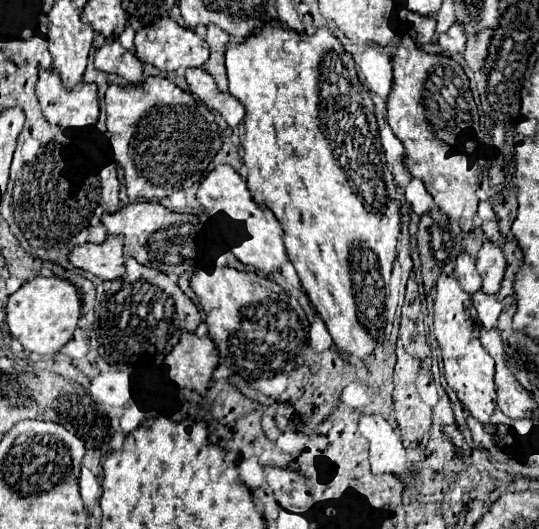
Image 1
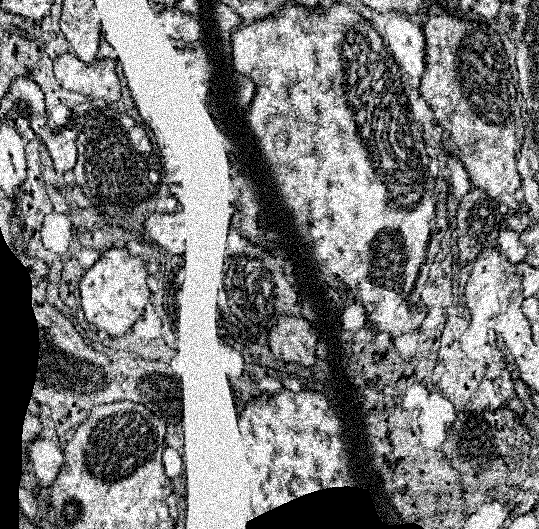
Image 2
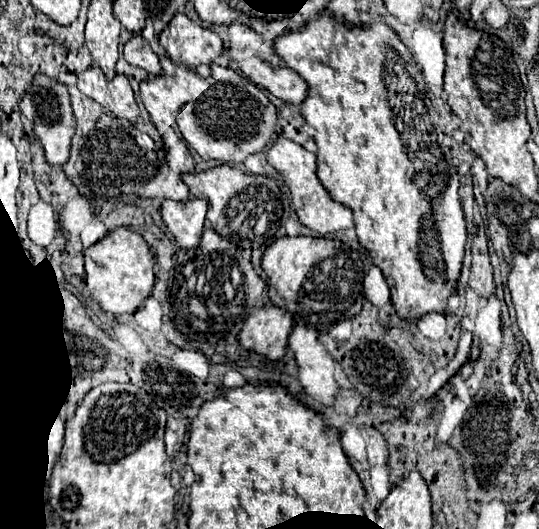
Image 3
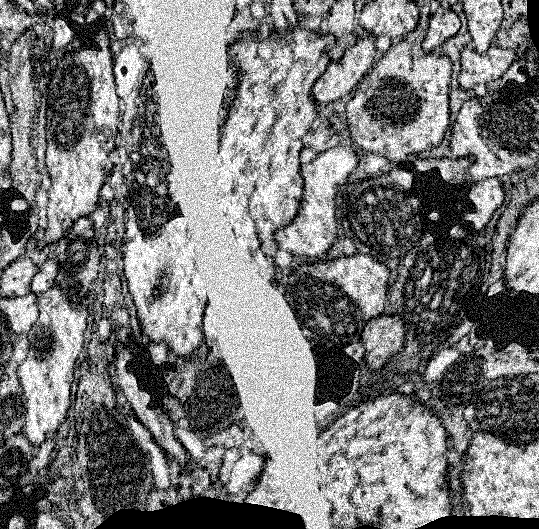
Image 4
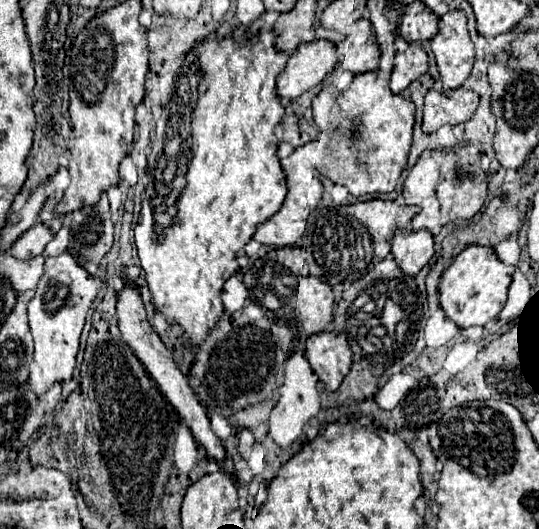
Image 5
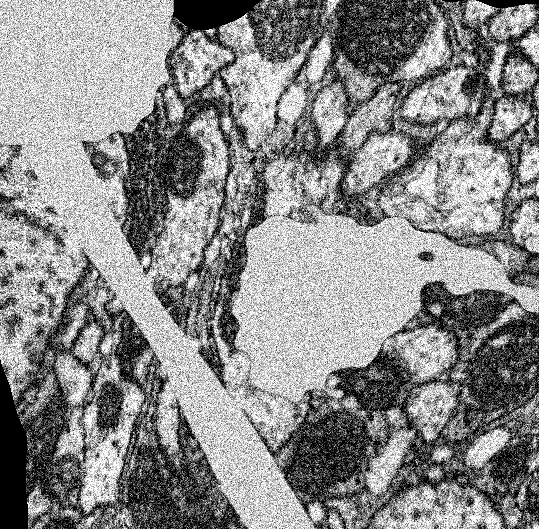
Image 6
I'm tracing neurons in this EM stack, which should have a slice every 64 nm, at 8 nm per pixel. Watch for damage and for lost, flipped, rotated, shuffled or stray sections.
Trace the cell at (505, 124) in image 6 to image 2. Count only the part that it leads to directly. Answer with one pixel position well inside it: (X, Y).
(172, 25)

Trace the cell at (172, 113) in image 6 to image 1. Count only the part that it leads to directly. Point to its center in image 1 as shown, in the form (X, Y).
(454, 41)

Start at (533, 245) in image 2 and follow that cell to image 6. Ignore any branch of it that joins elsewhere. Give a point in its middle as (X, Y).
(87, 344)

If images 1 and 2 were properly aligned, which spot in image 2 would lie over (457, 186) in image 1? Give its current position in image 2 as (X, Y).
(497, 157)

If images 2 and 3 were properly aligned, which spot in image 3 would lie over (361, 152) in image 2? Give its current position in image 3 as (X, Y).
(395, 134)

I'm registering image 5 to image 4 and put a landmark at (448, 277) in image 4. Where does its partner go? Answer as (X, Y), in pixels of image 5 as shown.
(389, 307)

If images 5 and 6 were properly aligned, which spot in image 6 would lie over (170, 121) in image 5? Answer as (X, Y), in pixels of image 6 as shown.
(249, 208)

